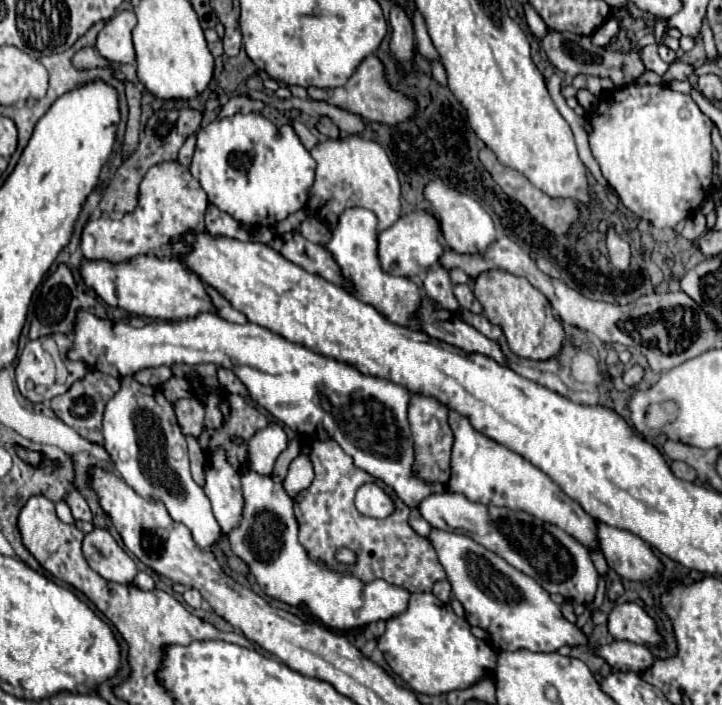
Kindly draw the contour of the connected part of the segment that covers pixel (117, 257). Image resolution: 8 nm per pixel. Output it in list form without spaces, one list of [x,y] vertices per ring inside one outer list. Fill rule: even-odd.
[[[160,162],[152,166],[144,180],[140,182],[138,190],[138,206],[124,214],[122,220],[114,218],[92,218],[82,232],[82,244],[80,250],[86,260],[108,260],[112,264],[118,262],[130,262],[132,258],[140,254],[154,254],[158,258],[182,258],[192,250],[192,246],[186,240],[186,234],[200,234],[206,232],[204,226],[204,212],[208,208],[206,192],[202,192],[200,184],[190,176],[190,170],[178,162]]]

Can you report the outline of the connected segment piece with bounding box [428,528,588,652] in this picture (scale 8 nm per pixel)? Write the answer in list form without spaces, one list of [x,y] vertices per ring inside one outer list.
[[[433,528],[428,539],[438,552],[452,594],[466,610],[468,624],[486,630],[500,650],[528,648],[532,652],[556,652],[562,646],[588,644],[586,634],[562,616],[558,604],[552,602],[550,594],[534,578],[512,568],[506,560],[458,531]]]

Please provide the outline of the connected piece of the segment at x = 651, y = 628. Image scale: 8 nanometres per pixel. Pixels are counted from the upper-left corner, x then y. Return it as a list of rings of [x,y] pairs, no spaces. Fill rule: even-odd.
[[[636,602],[618,604],[608,616],[608,630],[616,640],[628,640],[644,646],[662,646],[664,638],[658,632],[656,620],[646,614]]]

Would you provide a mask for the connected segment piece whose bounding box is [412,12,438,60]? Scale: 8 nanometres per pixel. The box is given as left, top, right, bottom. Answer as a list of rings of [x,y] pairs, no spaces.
[[[414,12],[412,24],[414,24],[414,36],[416,36],[416,48],[418,48],[418,52],[426,60],[438,60],[438,52],[432,46],[432,40],[428,36],[428,30],[426,30],[426,24],[424,24],[424,18],[422,18],[420,12]]]

